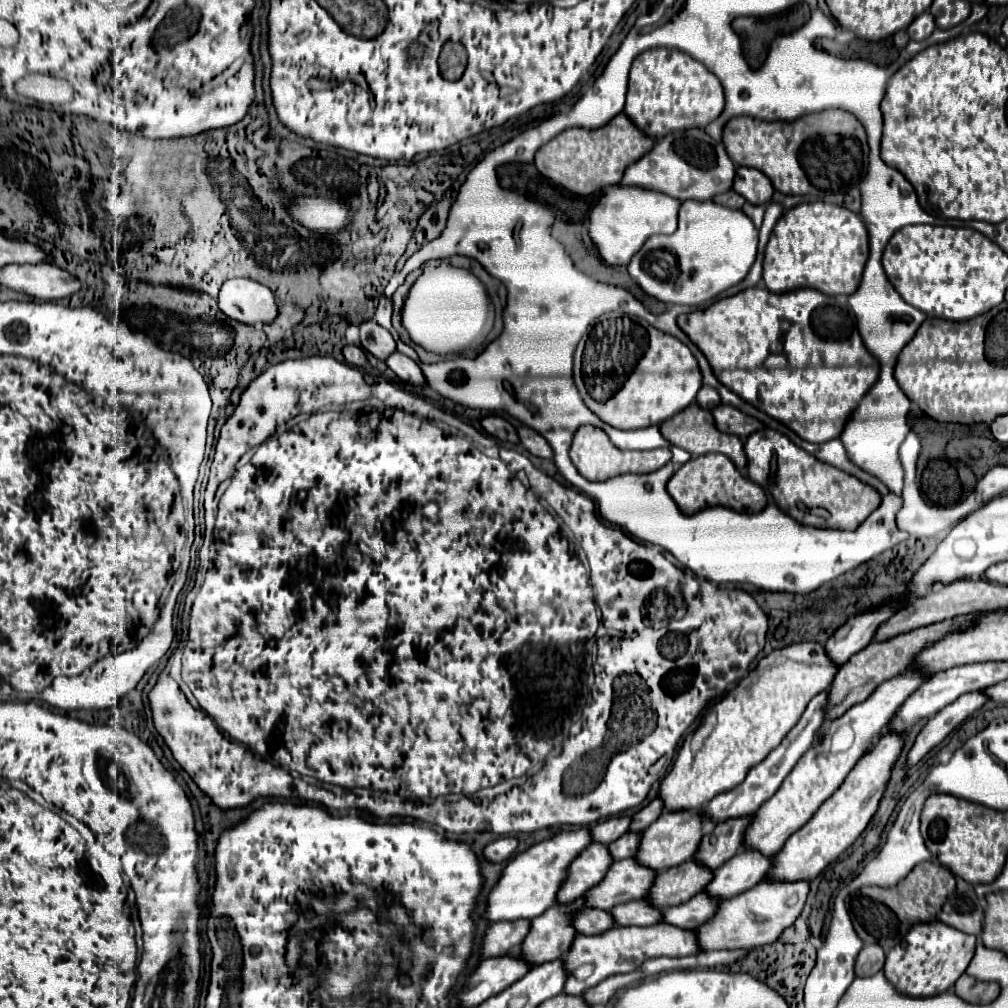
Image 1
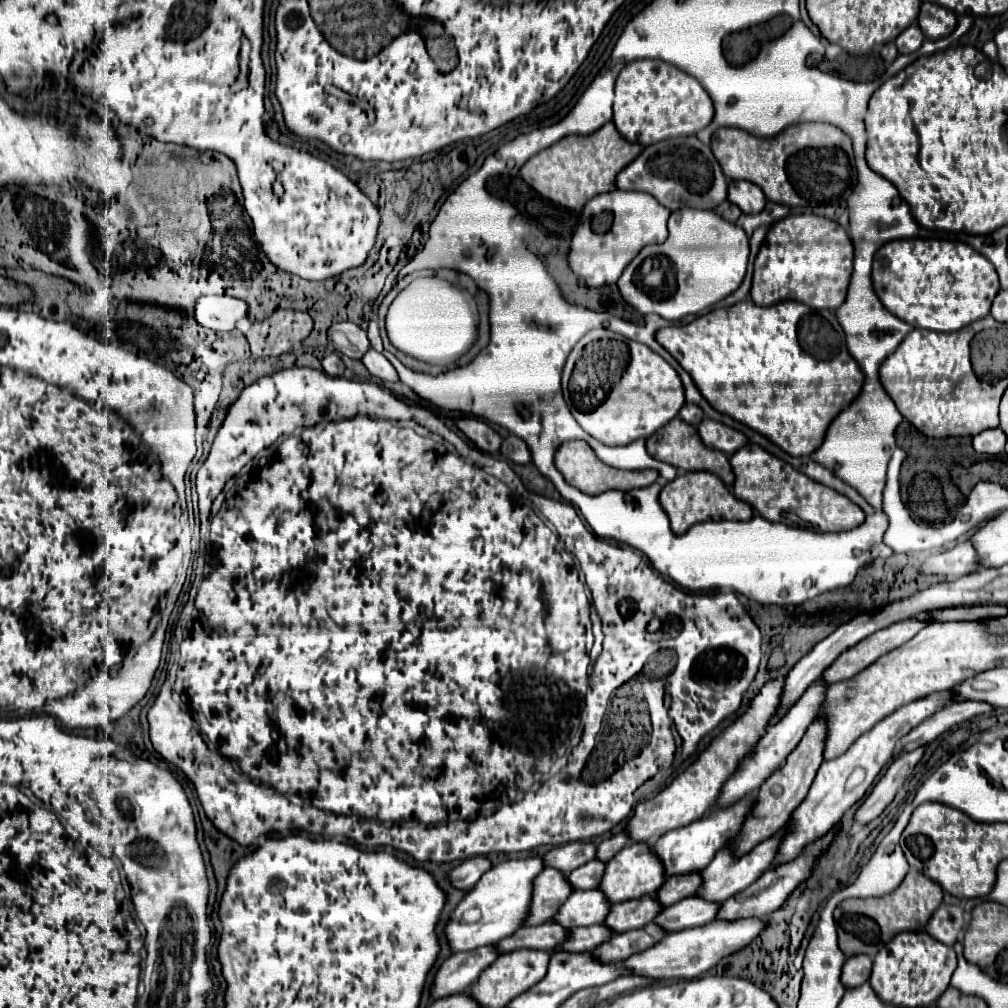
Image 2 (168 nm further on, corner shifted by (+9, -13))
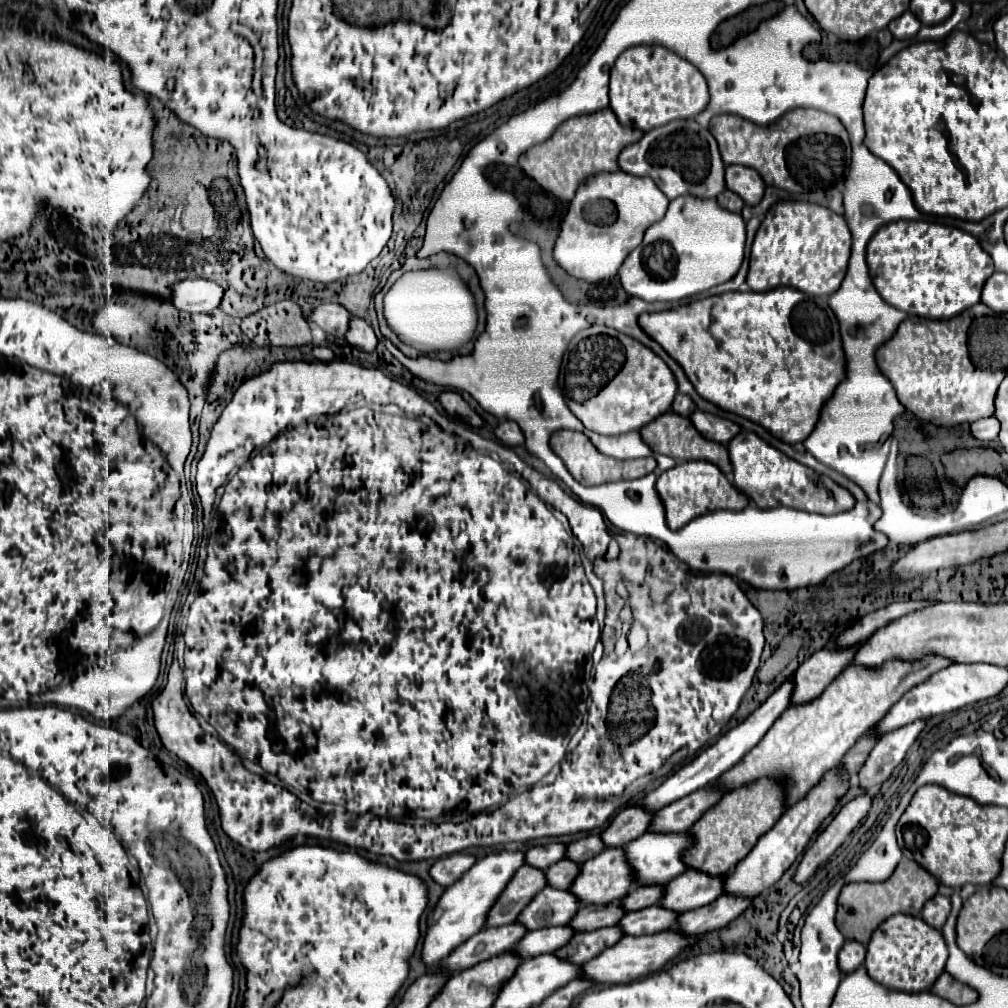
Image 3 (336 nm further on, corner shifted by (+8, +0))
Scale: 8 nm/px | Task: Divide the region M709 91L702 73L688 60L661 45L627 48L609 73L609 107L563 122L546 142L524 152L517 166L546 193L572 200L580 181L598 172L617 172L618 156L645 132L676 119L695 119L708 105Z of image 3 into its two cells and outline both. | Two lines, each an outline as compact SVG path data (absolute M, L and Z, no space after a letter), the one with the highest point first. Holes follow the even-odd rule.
M661 45L627 48L609 73L609 107L620 125L649 132L676 119L695 119L708 105L709 91L702 73L688 60Z
M610 107L593 114L575 116L563 122L546 142L524 152L517 166L546 193L560 200L572 200L580 181L598 172L617 172L618 156L626 146L641 140L645 132L620 125Z

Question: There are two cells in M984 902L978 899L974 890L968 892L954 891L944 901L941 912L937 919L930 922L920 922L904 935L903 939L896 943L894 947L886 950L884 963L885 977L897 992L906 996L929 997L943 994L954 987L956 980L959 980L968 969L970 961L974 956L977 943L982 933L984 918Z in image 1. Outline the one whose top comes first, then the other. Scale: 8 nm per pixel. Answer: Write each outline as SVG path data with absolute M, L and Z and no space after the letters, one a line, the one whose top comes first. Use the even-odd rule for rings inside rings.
M974 890L954 891L944 901L937 919L944 924L980 938L984 918L984 902Z
M934 919L930 922L920 922L904 935L903 939L896 943L894 947L886 950L884 963L885 977L897 992L906 996L929 997L943 994L954 987L956 980L959 980L968 969L970 961L974 956L979 938L960 932L948 924L944 924L940 919Z

